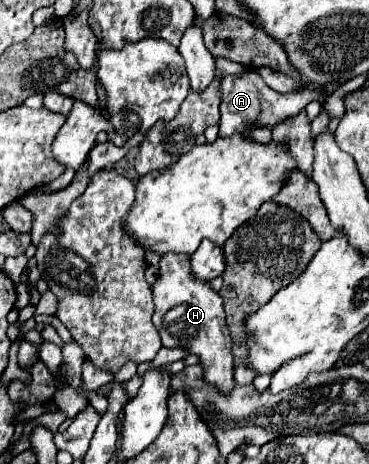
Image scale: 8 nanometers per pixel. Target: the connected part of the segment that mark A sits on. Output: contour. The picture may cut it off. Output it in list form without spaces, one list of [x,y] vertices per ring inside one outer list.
[[[249,70],[239,76],[223,76],[221,84],[221,122],[219,122],[219,138],[229,138],[233,134],[241,134],[251,138],[251,128],[275,128],[277,124],[285,122],[287,118],[299,114],[311,100],[323,102],[327,96],[321,96],[319,90],[297,90],[297,92],[275,92],[271,90],[263,78]]]

